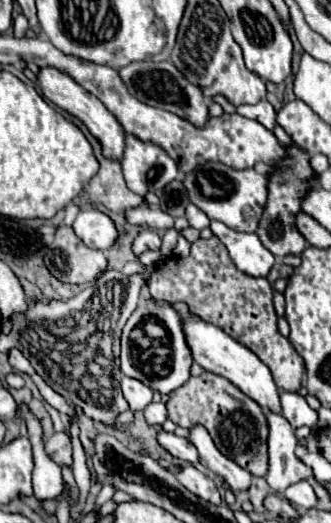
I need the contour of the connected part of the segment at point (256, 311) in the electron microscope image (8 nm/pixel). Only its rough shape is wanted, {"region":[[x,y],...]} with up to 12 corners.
{"region":[[215,235],[165,257],[147,285],[187,303],[299,391],[305,365],[277,331],[271,283]]}

